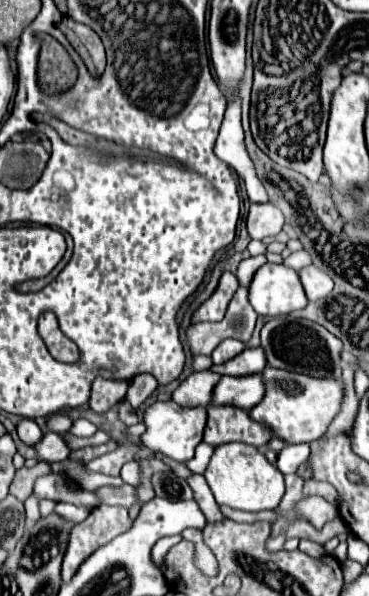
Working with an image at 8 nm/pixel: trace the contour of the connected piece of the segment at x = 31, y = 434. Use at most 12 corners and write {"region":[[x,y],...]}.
{"region":[[20,419],[16,431],[26,445],[42,439],[34,419]]}

